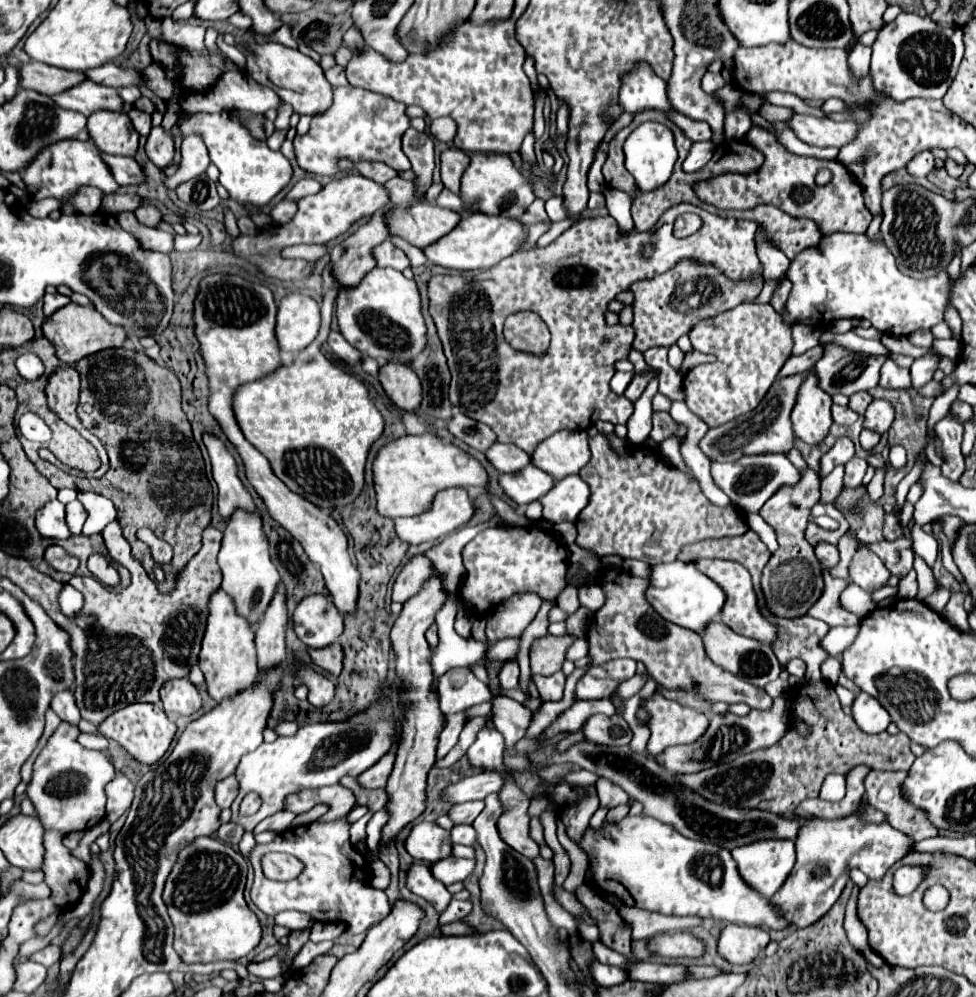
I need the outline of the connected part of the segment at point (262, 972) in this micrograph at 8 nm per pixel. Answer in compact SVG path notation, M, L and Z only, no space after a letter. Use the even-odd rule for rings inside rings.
M278 955L260 963L250 963L247 970L250 974L259 978L273 978L282 974Z

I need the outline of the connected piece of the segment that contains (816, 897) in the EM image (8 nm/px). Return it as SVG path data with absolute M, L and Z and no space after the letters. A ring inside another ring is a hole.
M862 815L804 821L796 839L796 865L782 889L772 897L772 903L780 903L784 915L788 915L788 921L796 927L810 927L838 901L848 881L848 865L866 873L868 879L882 879L884 871L910 851L910 845L912 839L906 839L900 831L892 831L888 823L868 823L862 821Z

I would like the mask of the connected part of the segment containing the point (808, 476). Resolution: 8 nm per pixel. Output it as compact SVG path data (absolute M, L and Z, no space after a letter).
M806 467L800 471L800 481L796 485L780 487L768 499L768 503L764 503L764 507L760 509L760 515L764 517L764 521L774 527L774 531L778 535L778 545L780 545L764 569L764 575L762 575L762 587L764 589L762 591L768 591L768 579L772 579L774 569L778 569L784 563L796 561L796 559L800 559L802 563L808 563L808 567L812 567L812 575L816 575L816 583L820 583L820 589L822 589L822 565L820 565L820 561L816 561L814 547L804 539L810 509L818 503L818 499L820 499L820 477L816 475L816 471L812 467Z

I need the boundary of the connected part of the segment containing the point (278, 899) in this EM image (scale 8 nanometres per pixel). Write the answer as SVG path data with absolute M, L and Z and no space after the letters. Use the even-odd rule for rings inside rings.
M344 819L332 823L310 823L300 827L290 827L288 831L276 835L276 839L268 845L258 845L250 863L254 867L254 883L250 889L250 897L254 905L266 913L268 917L276 917L286 909L308 913L314 921L342 921L346 923L350 933L364 933L372 925L380 923L388 913L388 897L384 891L372 889L368 885L368 861L354 851L348 835L348 823ZM270 851L282 851L298 857L304 863L304 871L292 881L270 881L262 873L262 857Z

